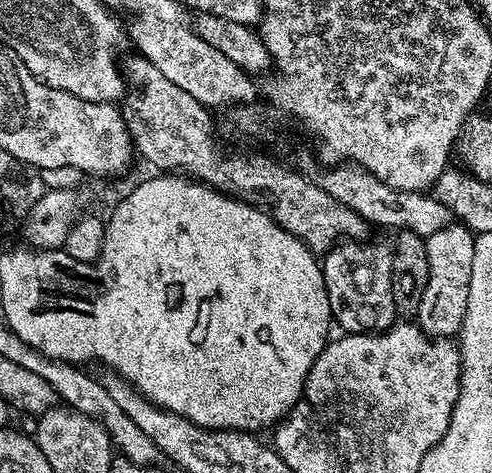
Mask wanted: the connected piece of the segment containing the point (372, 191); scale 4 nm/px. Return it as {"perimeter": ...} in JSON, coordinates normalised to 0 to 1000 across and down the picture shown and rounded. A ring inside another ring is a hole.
{"perimeter":[[[701,340],[642,376],[642,387],[673,416],[683,416],[705,440],[717,442],[756,478],[791,480],[797,488],[835,488],[866,505],[919,469],[917,446],[904,440],[882,414],[854,404],[803,402],[758,374],[738,353]]]}

